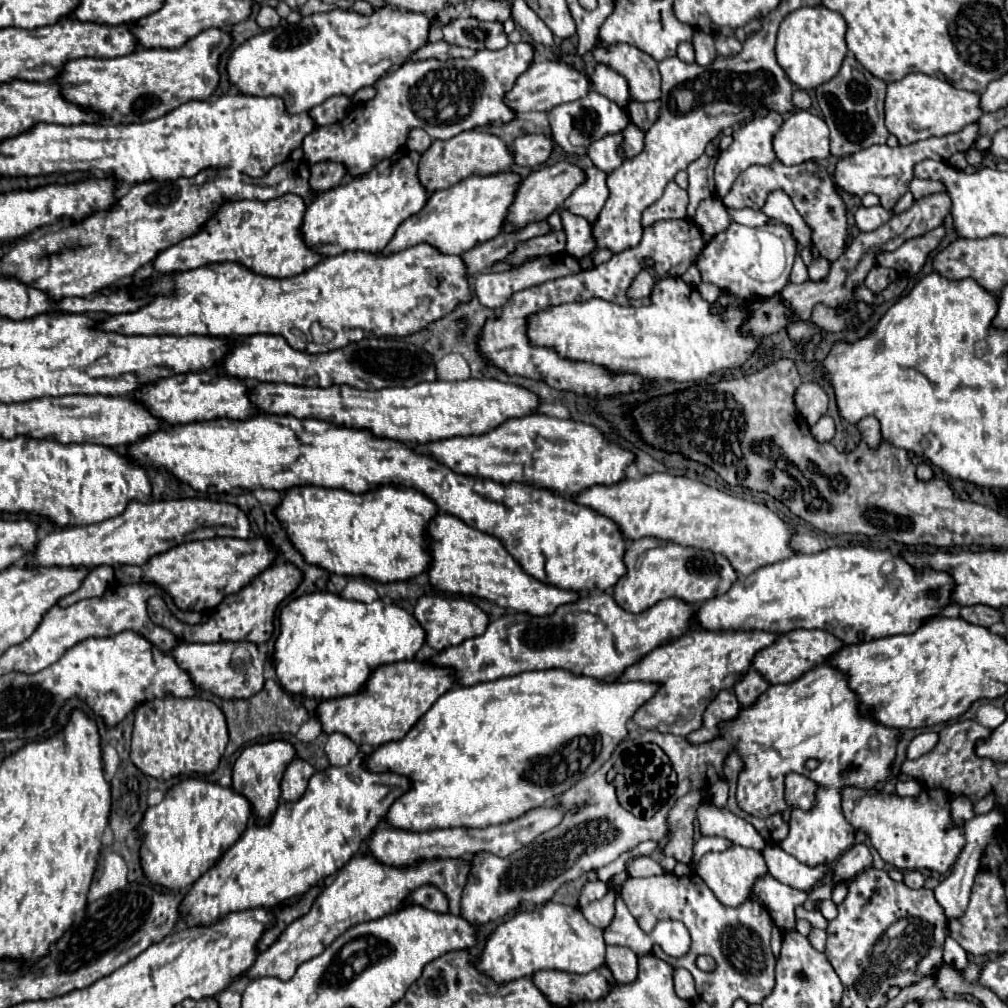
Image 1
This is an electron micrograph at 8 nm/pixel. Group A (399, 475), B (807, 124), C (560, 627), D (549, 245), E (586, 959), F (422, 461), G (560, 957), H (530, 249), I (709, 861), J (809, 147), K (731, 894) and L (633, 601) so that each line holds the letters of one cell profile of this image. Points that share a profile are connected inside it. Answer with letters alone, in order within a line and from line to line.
A F
B J
C
D H
E G
I K
L

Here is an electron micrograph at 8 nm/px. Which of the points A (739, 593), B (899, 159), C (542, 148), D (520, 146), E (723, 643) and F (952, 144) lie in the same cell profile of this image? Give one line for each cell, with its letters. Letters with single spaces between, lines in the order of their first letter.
A
B F
C D
E

